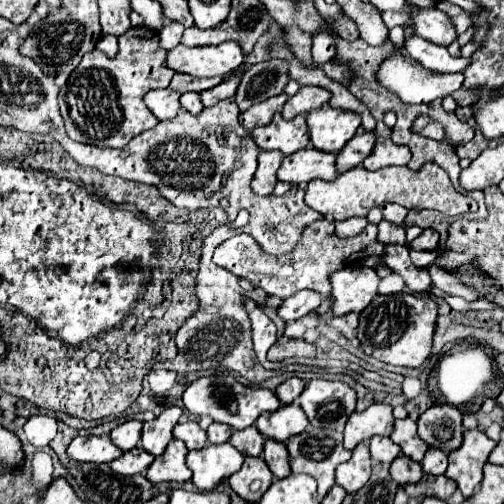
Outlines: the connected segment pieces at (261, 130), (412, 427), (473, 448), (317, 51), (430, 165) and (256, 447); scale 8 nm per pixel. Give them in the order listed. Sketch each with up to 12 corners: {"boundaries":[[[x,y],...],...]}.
{"boundaries":[[[275,113],[251,137],[263,151],[283,155],[311,145],[305,115]],[[395,419],[391,441],[403,455],[421,461],[429,445],[417,423]],[[485,431],[463,433],[449,453],[447,477],[471,497],[493,451]],[[329,29],[313,39],[313,63],[325,65],[335,55]],[[435,161],[419,171],[357,165],[313,179],[305,203],[333,221],[397,203],[477,211]],[[255,425],[233,431],[229,441],[243,455],[261,455],[263,435]]]}

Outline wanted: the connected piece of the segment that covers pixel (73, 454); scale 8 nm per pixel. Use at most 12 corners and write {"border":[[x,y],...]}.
{"border":[[79,435],[67,447],[75,461],[111,463],[121,449],[107,435]]}

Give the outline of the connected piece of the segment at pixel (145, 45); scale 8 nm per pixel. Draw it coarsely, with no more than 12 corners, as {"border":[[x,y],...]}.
{"border":[[159,33],[83,57],[59,91],[67,135],[125,147],[159,123],[143,103],[173,71]]}

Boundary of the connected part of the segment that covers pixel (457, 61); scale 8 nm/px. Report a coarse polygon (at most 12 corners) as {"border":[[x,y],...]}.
{"border":[[417,37],[405,41],[405,51],[425,69],[459,73],[469,59],[449,55],[447,47]]}

